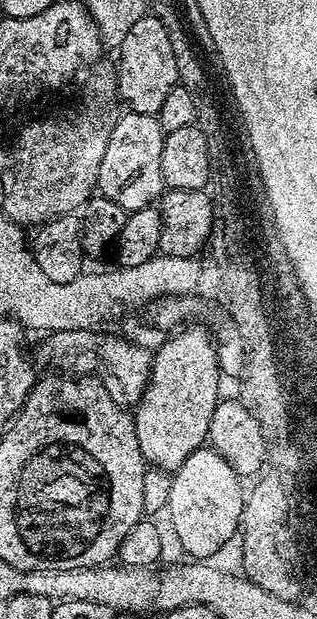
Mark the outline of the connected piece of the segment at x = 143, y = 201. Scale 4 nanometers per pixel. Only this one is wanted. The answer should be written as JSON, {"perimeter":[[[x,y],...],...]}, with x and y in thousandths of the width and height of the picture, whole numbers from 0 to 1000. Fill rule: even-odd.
{"perimeter":[[[397,178],[391,184],[372,189],[369,200],[353,200],[344,205],[338,241],[325,241],[325,260],[312,260],[306,309],[325,318],[363,325],[363,331],[375,331],[404,344],[410,341],[435,341],[454,334],[486,333],[524,307],[521,294],[514,292],[514,271],[508,271],[521,212],[489,186],[426,183],[410,178]]]}

